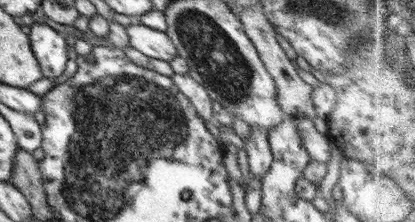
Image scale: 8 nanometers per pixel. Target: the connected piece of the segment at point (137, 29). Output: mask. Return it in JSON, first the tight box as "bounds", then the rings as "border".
{"bounds":[126,24,178,61],"border":[[[130,24],[126,28],[129,42],[134,49],[148,55],[152,59],[172,61],[178,55],[178,50],[168,37],[167,32],[156,31],[142,24]]]}

